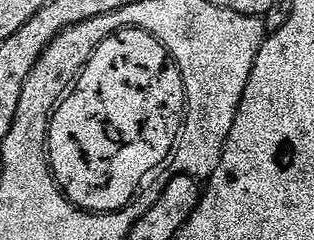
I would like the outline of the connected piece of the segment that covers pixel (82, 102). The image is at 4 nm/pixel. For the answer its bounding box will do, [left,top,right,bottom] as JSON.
[52,29,184,209]

